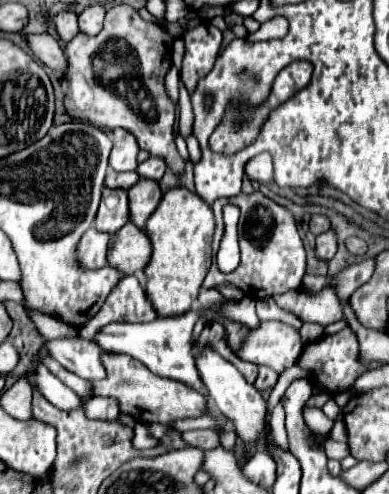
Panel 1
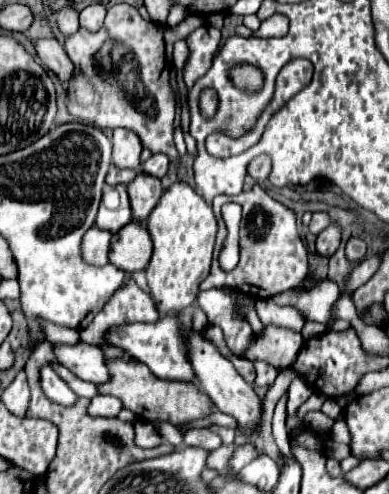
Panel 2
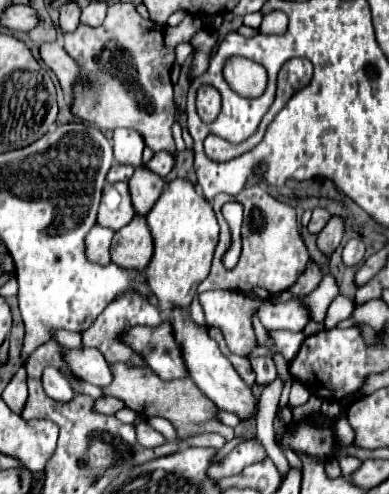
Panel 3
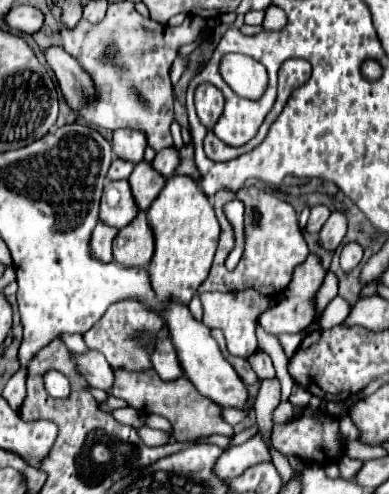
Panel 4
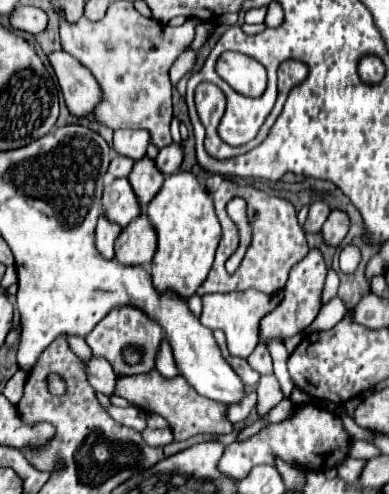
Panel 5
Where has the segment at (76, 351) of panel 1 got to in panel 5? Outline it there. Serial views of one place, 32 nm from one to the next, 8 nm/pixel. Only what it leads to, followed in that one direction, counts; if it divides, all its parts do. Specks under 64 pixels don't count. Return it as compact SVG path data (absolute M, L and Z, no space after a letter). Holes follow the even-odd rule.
M92 358L86 362L88 366L88 380L96 392L102 392L106 396L114 396L116 390L116 374L112 366L106 360Z

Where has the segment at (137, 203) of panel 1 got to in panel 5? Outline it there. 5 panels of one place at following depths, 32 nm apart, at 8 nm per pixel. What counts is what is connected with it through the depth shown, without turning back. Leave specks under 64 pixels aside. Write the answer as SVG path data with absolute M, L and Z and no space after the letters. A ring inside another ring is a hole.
M148 156L134 162L132 172L128 174L128 182L132 184L140 204L148 204L164 182L164 174L158 170L156 162Z

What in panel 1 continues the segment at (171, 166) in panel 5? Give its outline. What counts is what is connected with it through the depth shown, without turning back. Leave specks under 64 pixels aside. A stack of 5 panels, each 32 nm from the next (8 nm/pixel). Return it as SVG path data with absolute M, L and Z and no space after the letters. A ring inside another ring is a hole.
M150 156L146 162L142 162L136 170L140 176L146 176L146 178L154 178L154 180L160 180L166 172L166 162L164 158L158 158L158 156Z

